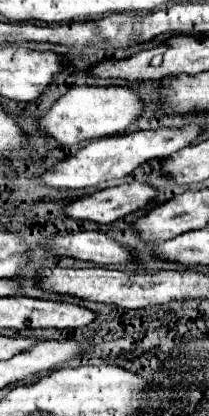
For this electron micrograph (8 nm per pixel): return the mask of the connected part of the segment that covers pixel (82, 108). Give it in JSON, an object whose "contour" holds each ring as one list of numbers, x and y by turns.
{"contour":[[73,86,63,94,37,122,37,130,55,138,61,146,73,146,83,140,99,140,123,132,139,118,143,102,133,86]]}

